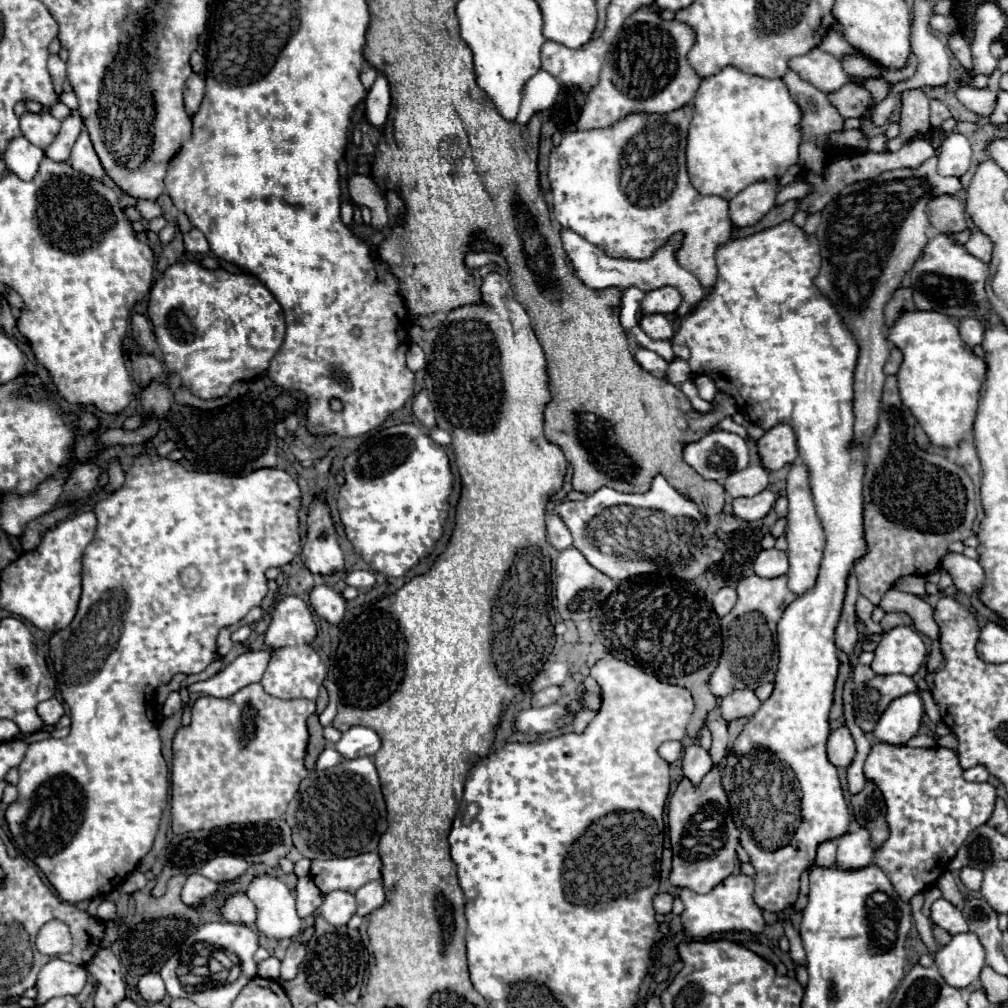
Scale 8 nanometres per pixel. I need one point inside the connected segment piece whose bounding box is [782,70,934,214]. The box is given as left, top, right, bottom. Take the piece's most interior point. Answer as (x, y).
(828, 173)

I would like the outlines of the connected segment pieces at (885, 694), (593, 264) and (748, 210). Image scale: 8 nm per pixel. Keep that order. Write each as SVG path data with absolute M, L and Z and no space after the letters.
M890 674L890 676L874 676L870 682L856 686L856 690L854 690L856 724L864 732L872 732L876 722L880 720L882 712L888 708L888 704L910 692L920 694L926 702L926 714L930 716L930 720L940 722L942 716L928 690L920 690L914 684L914 680L906 674Z
M560 228L562 234L562 244L564 250L568 254L568 258L572 260L574 266L574 276L584 282L588 288L630 288L636 286L644 292L662 288L662 286L674 286L680 294L682 294L682 304L678 308L678 316L686 316L690 314L700 300L704 298L704 288L700 286L700 282L696 280L696 276L692 276L688 270L680 268L678 260L676 260L676 252L680 250L680 244L684 242L684 236L680 236L680 232L676 236L672 236L672 240L668 240L668 244L664 244L664 248L658 248L648 260L620 260L620 258L610 258L606 256L606 252L594 244L588 244L588 240L584 240L580 234L568 230L568 228Z
M760 180L756 184L750 184L730 200L732 222L738 228L756 224L774 206L776 194L778 194L778 180L774 182Z

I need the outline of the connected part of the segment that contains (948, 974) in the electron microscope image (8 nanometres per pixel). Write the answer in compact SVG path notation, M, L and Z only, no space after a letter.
M954 934L946 946L938 948L934 966L948 986L964 990L978 980L984 968L984 956L984 948L976 934Z

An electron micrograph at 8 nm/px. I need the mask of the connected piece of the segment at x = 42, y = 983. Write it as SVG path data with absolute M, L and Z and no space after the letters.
M60 958L50 960L38 974L36 990L38 996L34 998L36 1006L46 1004L50 998L60 996L78 996L86 984L86 968L64 962Z

